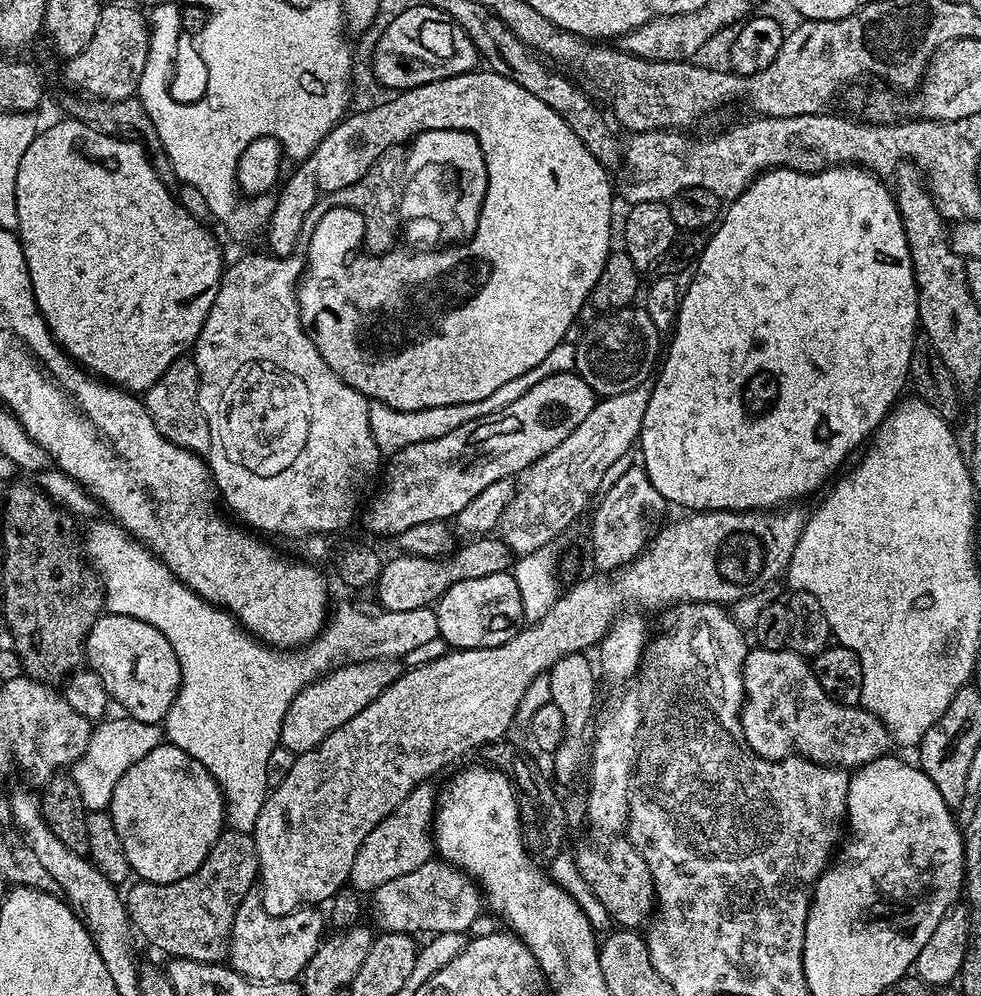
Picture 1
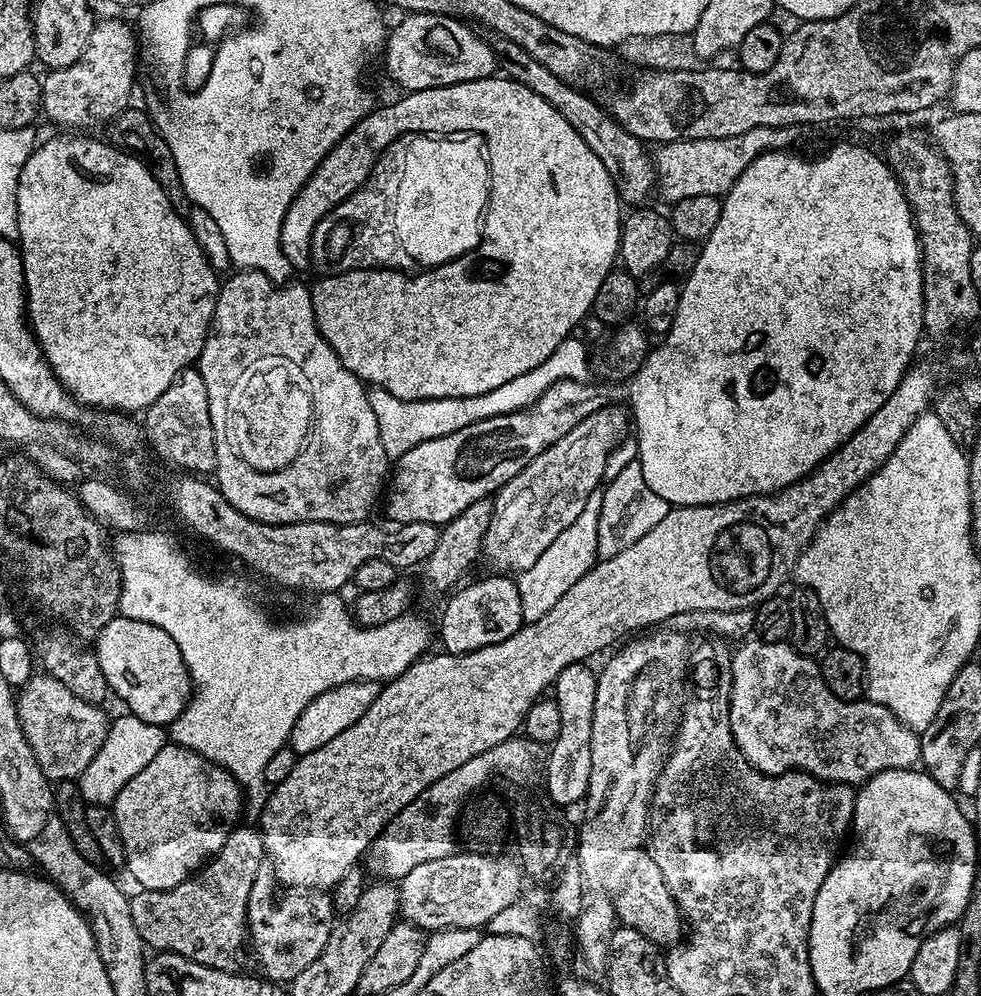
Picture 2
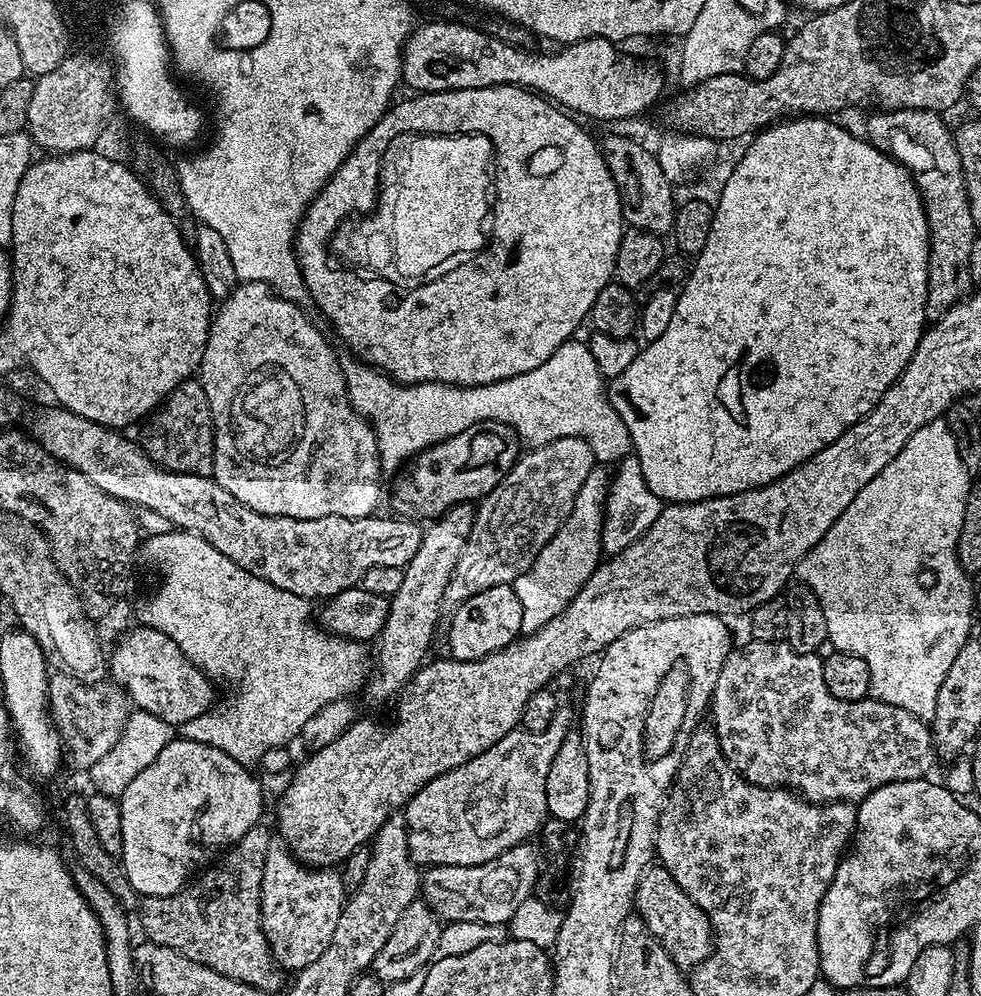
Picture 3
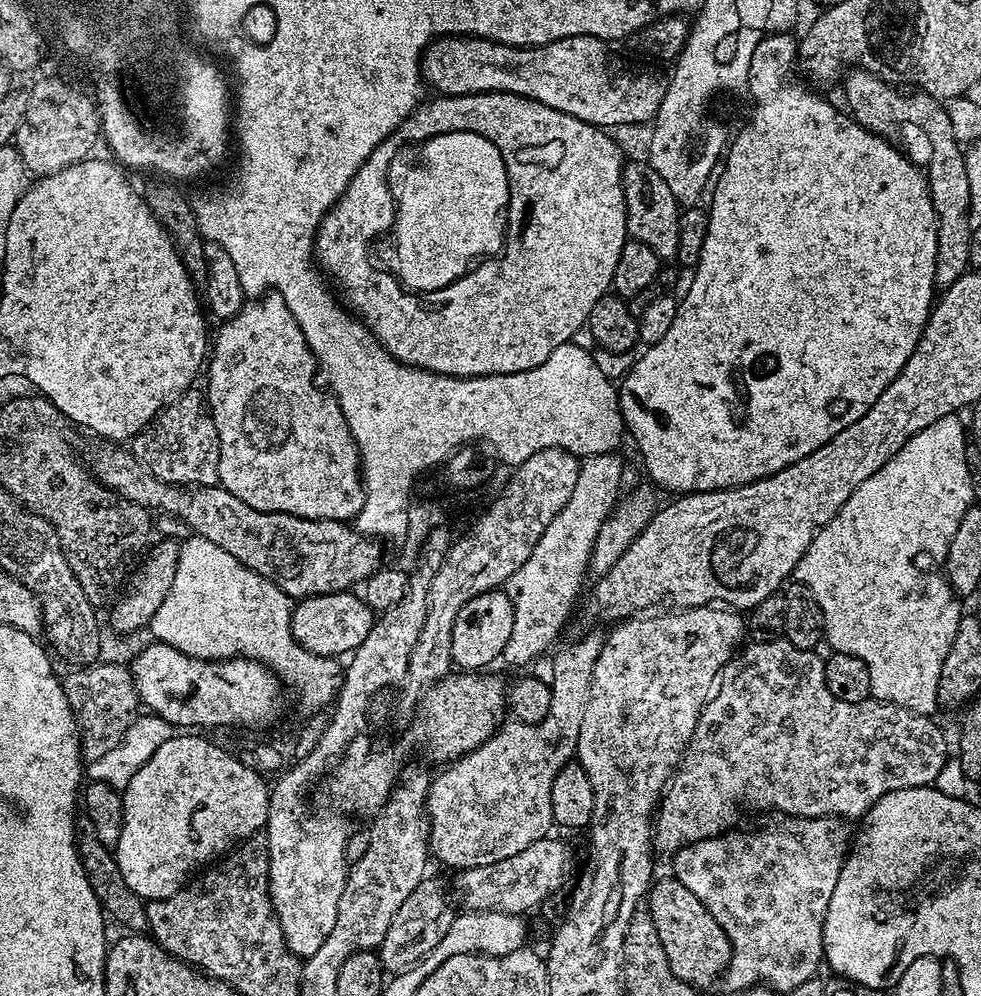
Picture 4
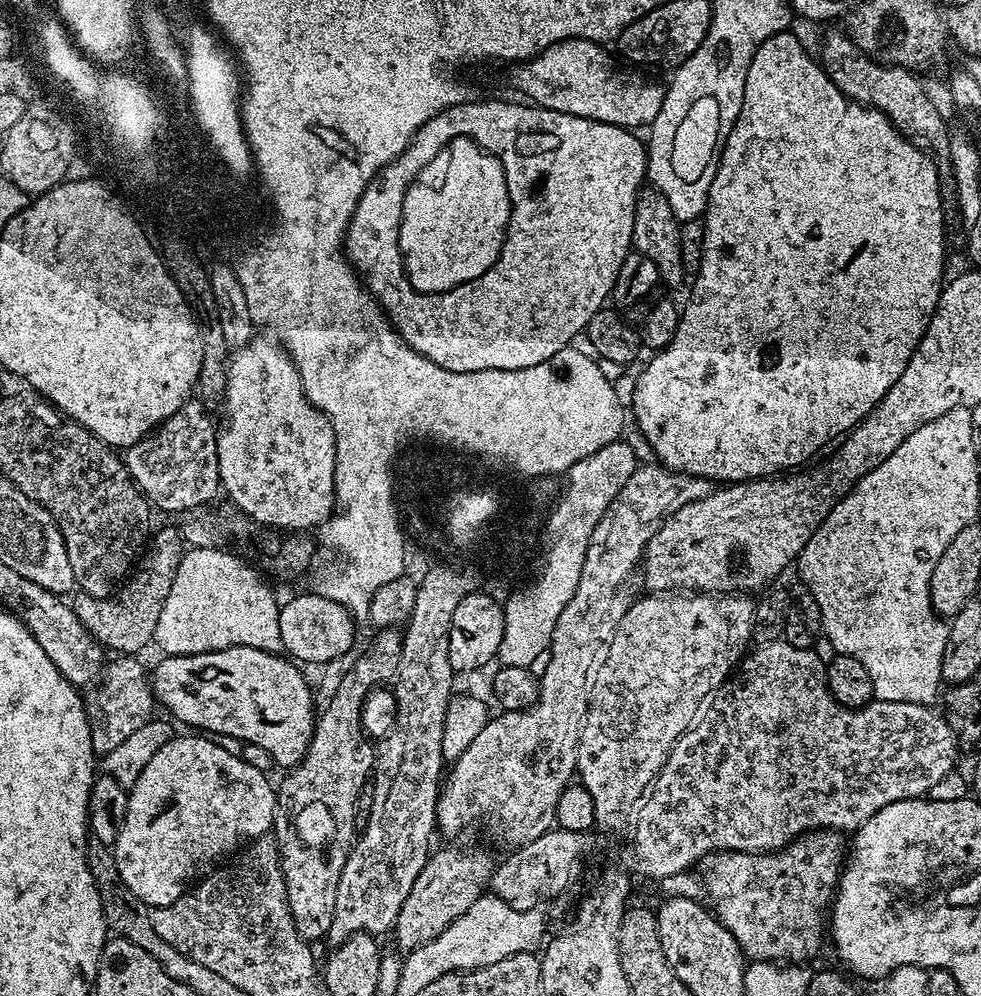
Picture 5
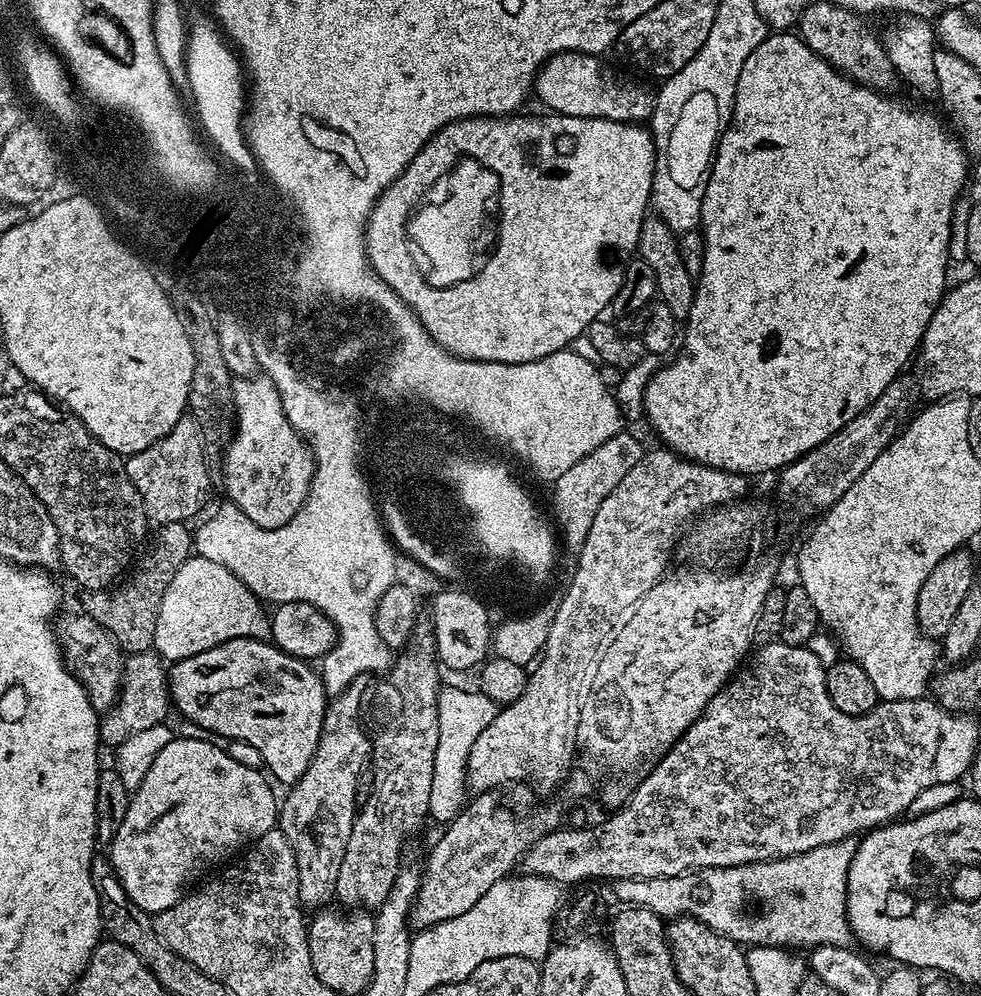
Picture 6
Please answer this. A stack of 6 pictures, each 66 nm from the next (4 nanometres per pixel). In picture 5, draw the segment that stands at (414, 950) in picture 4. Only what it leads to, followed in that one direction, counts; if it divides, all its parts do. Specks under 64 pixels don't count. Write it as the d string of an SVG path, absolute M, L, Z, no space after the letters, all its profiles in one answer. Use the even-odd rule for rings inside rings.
M444 848L441 852L433 851L429 855L422 874L414 882L410 894L406 894L406 902L402 902L402 910L398 910L398 918L394 925L396 944L401 953L413 952L426 942L434 942L442 930L454 918L466 914L470 906L479 896L485 895L494 871L494 859L488 852L476 848Z

